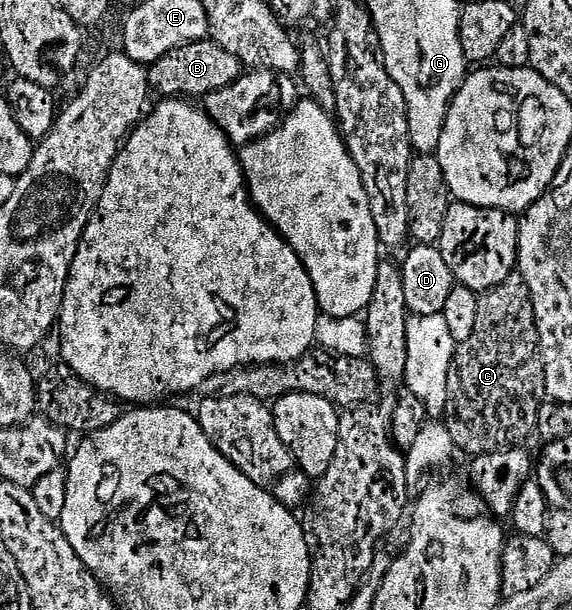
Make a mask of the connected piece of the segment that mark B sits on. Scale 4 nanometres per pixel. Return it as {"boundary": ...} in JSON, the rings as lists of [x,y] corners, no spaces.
{"boundary":[[[212,38],[196,40],[190,44],[179,46],[175,50],[167,50],[163,58],[148,65],[149,86],[161,98],[204,98],[215,90],[223,90],[231,86],[243,74],[243,65],[235,54],[223,50]]]}

